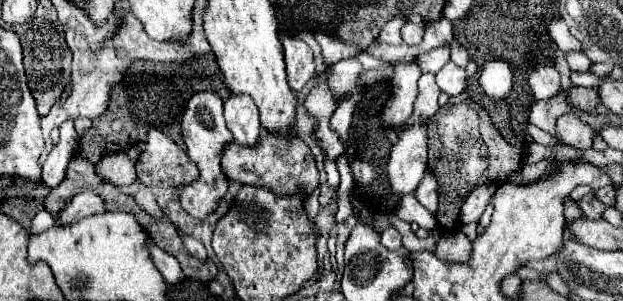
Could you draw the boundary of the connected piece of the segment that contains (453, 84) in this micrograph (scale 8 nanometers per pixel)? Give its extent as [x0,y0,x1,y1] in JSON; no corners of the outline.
[435,62,467,96]

